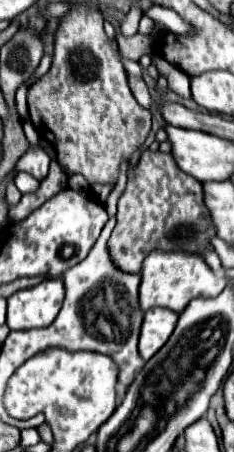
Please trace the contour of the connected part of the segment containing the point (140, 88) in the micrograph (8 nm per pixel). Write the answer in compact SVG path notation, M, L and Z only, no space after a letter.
M129 77L129 87L131 87L133 97L137 99L137 103L139 103L141 107L145 107L145 109L151 109L153 101L151 101L151 95L149 95L149 89L147 89L145 81L135 79L135 77Z

